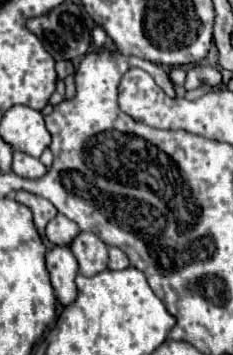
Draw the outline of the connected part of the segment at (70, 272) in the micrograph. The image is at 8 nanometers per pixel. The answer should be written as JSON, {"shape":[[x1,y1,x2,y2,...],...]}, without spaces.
{"shape":[[54,247,46,255,46,267,50,273,50,281,58,301,66,307,66,303,74,303,78,289,74,287,74,279,78,275,76,257,68,247]]}

